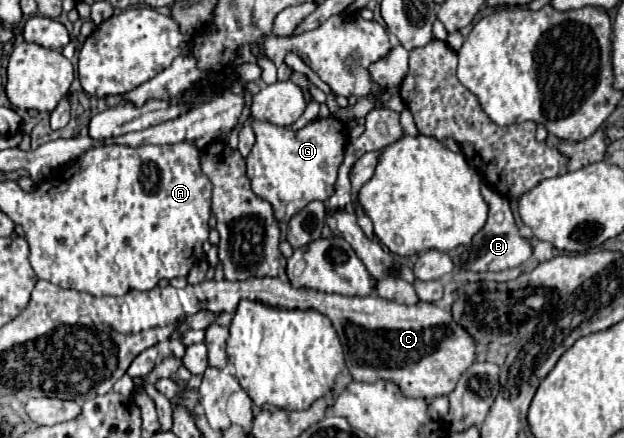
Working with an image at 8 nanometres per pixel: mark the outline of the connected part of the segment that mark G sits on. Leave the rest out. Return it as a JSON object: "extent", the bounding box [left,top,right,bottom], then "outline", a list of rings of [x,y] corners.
{"extent":[246,117,348,223],"outline":[[[318,117],[298,131],[260,119],[250,119],[250,125],[256,135],[256,143],[246,157],[246,175],[250,179],[252,191],[272,205],[278,223],[288,223],[310,201],[330,199],[348,141],[348,127],[340,119]]]}

